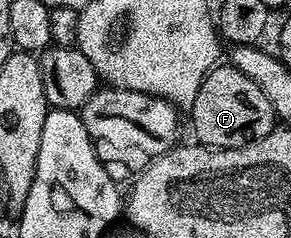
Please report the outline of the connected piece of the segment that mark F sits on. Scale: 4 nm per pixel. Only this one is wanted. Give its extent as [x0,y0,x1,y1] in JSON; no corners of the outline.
[187,62,275,148]

